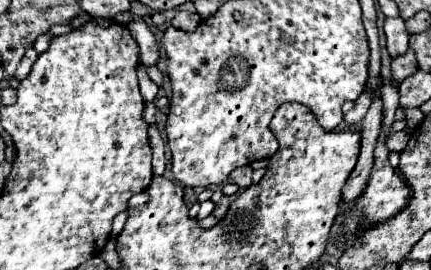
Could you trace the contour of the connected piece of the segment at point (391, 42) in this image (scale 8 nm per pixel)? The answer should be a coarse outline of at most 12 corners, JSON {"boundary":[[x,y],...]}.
{"boundary":[[385,19],[389,57],[407,51],[405,21]]}

